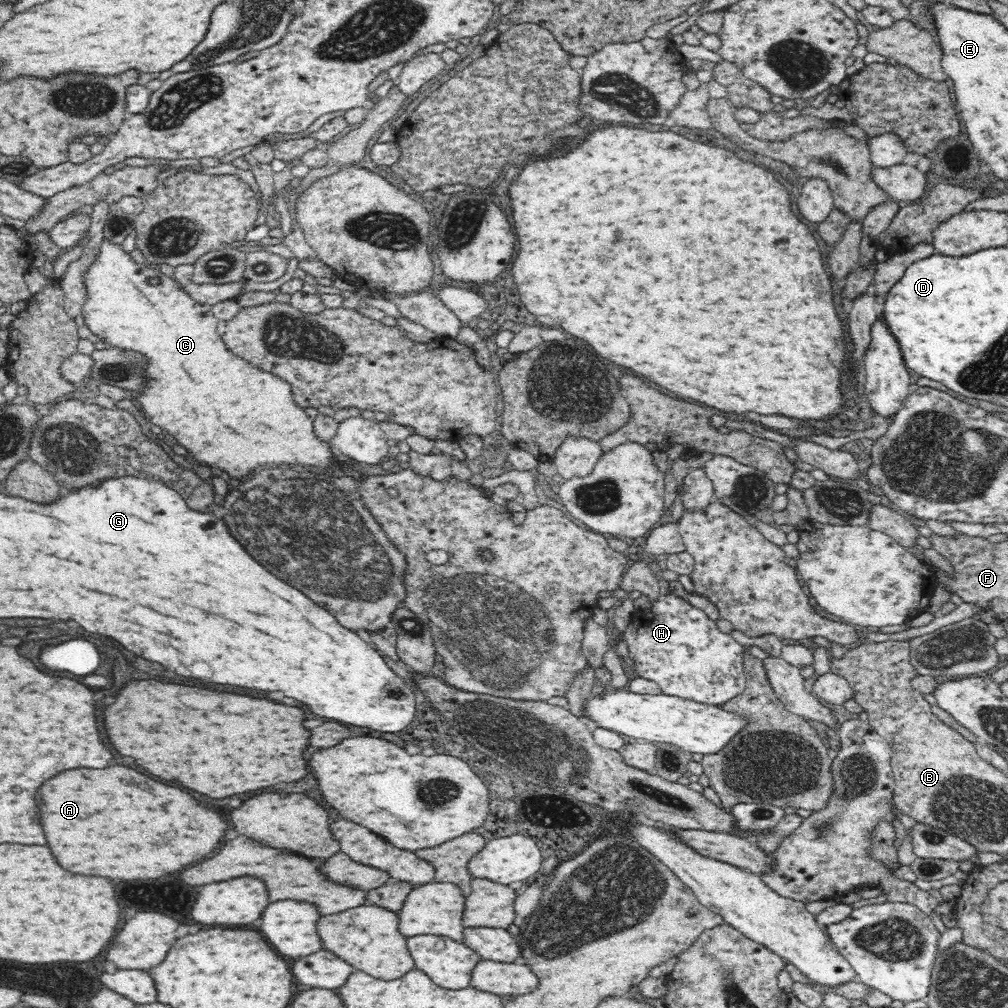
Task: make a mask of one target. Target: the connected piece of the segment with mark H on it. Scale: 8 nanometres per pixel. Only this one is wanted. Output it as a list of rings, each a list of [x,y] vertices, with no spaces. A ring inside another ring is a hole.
[[[661,595],[658,600],[652,601],[651,604],[652,606],[650,608],[644,609],[643,612],[640,612],[640,616],[642,616],[644,619],[631,620],[623,632],[623,638],[625,639],[628,647],[628,656],[633,660],[633,664],[629,667],[625,665],[625,668],[631,677],[644,677],[646,680],[658,683],[658,687],[662,689],[663,694],[714,706],[722,705],[724,702],[734,699],[736,696],[738,696],[738,694],[741,694],[745,690],[746,677],[742,658],[742,652],[744,652],[745,648],[738,644],[730,633],[722,632],[718,628],[717,622],[710,619],[702,609],[694,607],[692,604],[688,603],[688,601],[682,599],[682,597],[679,597],[678,595]]]

